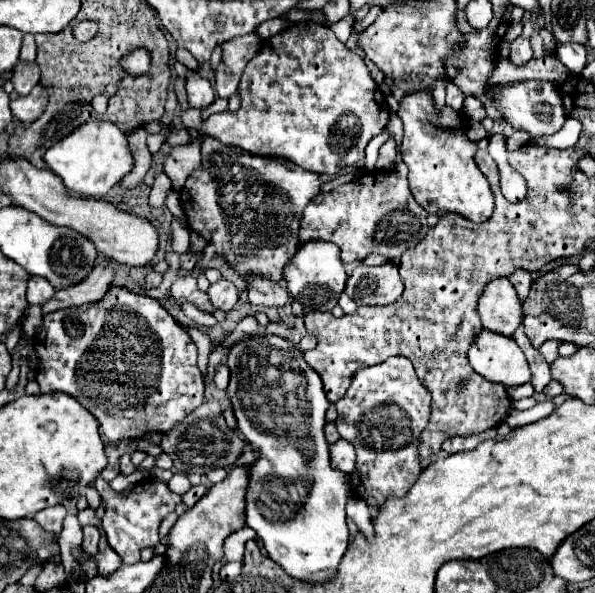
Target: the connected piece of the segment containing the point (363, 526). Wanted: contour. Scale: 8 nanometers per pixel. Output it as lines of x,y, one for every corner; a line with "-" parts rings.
349,492
349,500
347,500
345,510
347,510
347,516
357,522
361,534
365,534
367,538
373,538
373,526
371,526
369,506
361,498
357,498
353,492

